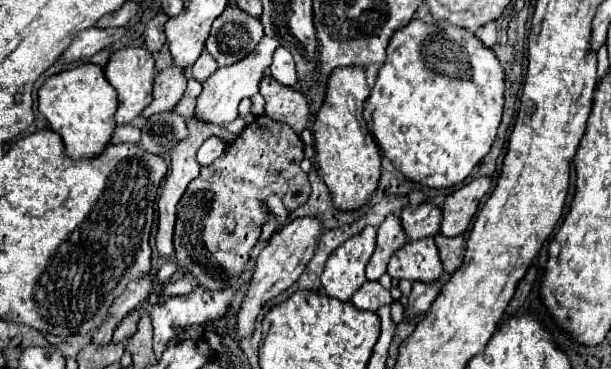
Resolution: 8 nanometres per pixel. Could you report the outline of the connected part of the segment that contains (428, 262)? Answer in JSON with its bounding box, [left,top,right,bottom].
[387,237,443,283]

